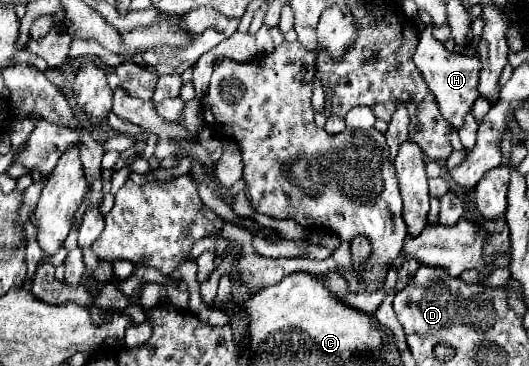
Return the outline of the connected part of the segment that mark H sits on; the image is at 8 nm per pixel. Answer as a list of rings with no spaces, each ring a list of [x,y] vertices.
[[[427,26],[421,34],[419,34],[419,46],[417,52],[413,56],[413,62],[419,70],[419,74],[423,76],[425,84],[429,86],[429,90],[435,94],[435,100],[439,104],[441,116],[453,124],[455,128],[461,128],[465,122],[465,116],[471,112],[475,100],[479,98],[479,72],[481,72],[481,60],[479,58],[469,58],[463,54],[451,54],[445,50],[445,46],[433,38],[431,34],[431,26]]]

